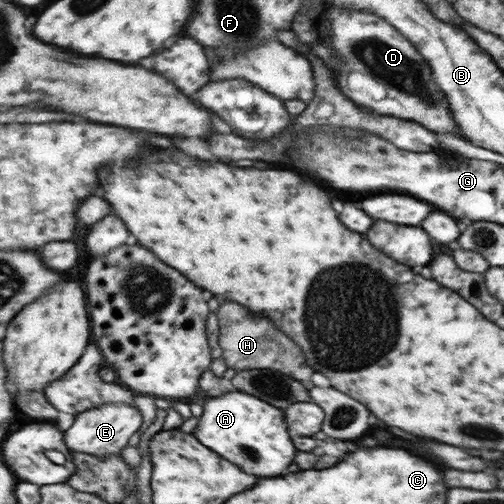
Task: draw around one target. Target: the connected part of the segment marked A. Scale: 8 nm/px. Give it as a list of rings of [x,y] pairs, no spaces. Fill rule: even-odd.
[[[231,392],[213,400],[209,398],[199,420],[194,435],[201,443],[233,464],[239,464],[247,474],[281,476],[291,464],[295,464],[297,448],[287,432],[285,412],[247,392]]]

